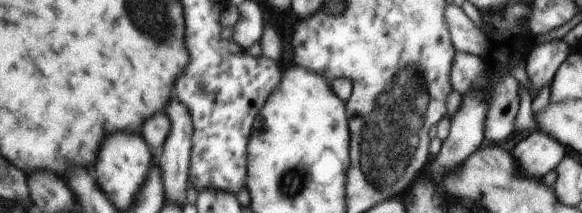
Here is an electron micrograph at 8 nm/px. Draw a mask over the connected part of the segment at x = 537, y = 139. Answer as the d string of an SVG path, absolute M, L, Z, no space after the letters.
M539 131L525 136L511 151L523 177L543 177L561 163L563 156L564 147Z

